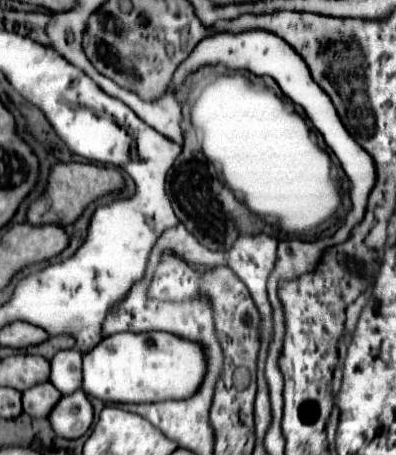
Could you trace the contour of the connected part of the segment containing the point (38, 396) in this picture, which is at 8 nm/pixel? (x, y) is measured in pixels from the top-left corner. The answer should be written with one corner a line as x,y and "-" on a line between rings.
40,383
22,393
24,411
32,417
48,417
50,411
60,401
60,397
62,395
60,395
60,391
56,391
56,387
52,387
50,383

